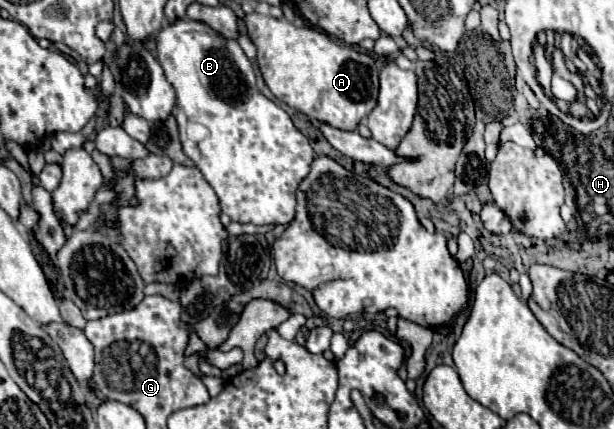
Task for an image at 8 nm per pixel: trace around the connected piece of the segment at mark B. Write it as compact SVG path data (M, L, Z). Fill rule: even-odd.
M183 17L183 19L177 19L173 25L167 25L167 27L163 27L159 31L159 35L157 35L157 57L159 57L159 63L161 63L163 71L165 71L165 77L175 87L175 93L177 93L177 103L175 103L173 115L175 115L177 125L179 125L179 135L181 135L183 151L185 151L185 155L189 159L195 161L197 169L203 173L203 177L209 181L209 185L217 193L223 213L227 213L231 217L231 221L239 221L239 223L253 223L253 225L287 225L287 223L291 223L293 217L295 217L295 193L297 193L297 187L299 187L301 179L305 179L305 175L309 173L311 163L315 159L315 153L313 153L307 137L293 125L291 117L281 107L277 107L273 101L269 101L257 89L253 65L245 57L245 53L239 47L239 43L235 39L225 39L221 33L213 31L211 27L207 27L203 23L197 23L197 21L191 21L191 19Z

